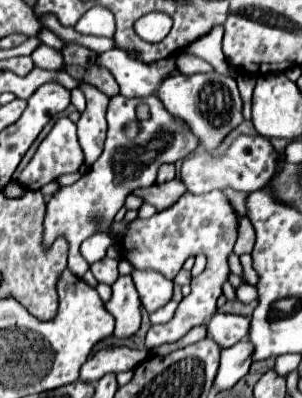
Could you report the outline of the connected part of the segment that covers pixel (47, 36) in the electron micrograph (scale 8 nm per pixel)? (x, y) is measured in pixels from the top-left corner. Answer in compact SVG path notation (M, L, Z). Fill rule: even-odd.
M43 27L37 37L42 41L42 43L56 49L57 51L61 51L65 44L61 38L51 32L47 27Z

